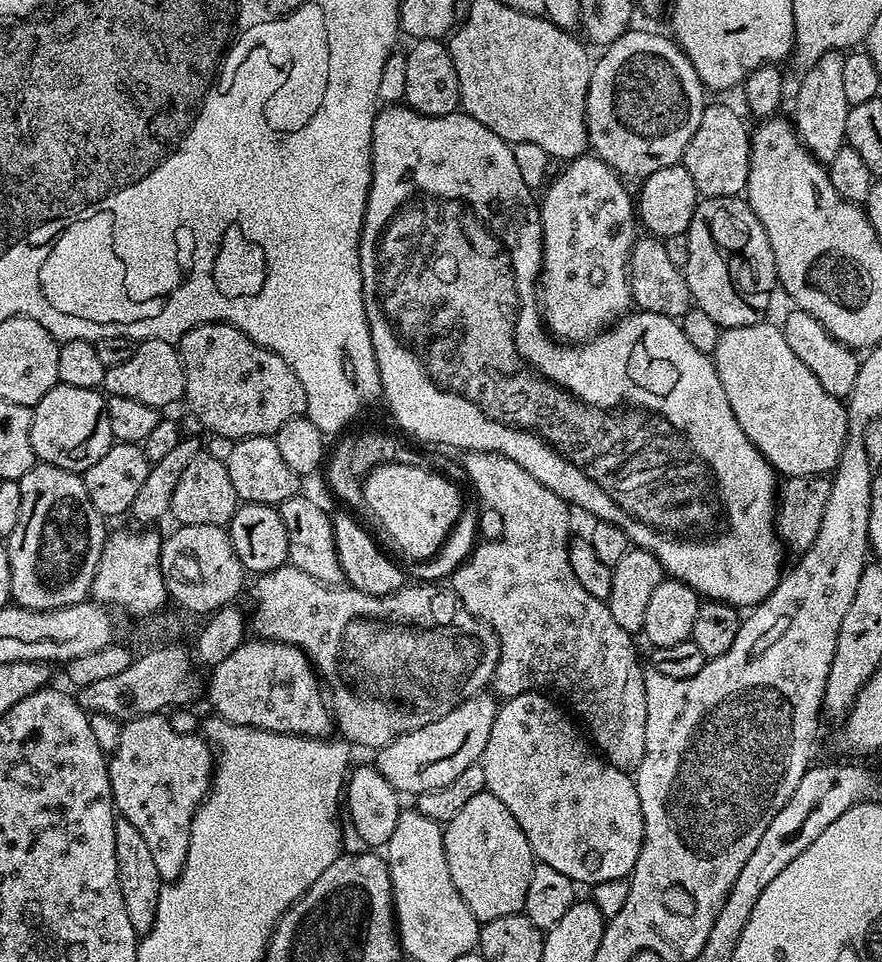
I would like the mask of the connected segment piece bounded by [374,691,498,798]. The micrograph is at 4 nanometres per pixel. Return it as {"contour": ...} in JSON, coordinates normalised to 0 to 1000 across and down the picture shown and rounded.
{"contour":[[[552,718],[528,726],[523,732],[515,734],[510,742],[501,742],[501,746],[443,769],[438,777],[425,783],[424,796],[433,805],[433,809],[438,809],[438,813],[442,813],[442,817],[447,817],[450,823],[455,825],[464,823],[464,828],[467,830],[476,827],[480,823],[495,823],[499,819],[510,817],[522,809],[528,796],[541,793],[548,786],[551,771],[556,771],[556,755],[560,755],[563,735],[563,725]]]}

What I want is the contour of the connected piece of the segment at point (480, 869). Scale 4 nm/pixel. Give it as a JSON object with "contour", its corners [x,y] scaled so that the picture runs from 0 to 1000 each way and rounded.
{"contour":[[[552,821],[537,825],[515,850],[507,852],[502,863],[506,900],[510,900],[510,913],[524,929],[524,938],[533,942],[533,950],[548,958],[593,949],[605,901],[603,880],[583,846],[565,828]]]}

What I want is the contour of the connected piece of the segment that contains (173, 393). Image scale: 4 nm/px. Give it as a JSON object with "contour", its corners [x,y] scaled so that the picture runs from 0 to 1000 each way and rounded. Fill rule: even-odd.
{"contour":[[[161,353],[155,357],[152,368],[147,368],[144,376],[118,384],[116,403],[122,412],[152,414],[152,418],[162,418],[164,422],[189,426],[194,420],[209,416],[210,401],[203,361],[194,353]]]}

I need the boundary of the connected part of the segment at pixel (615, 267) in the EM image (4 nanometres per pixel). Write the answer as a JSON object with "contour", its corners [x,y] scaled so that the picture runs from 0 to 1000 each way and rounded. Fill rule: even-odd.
{"contour":[[[663,160],[656,162],[654,166],[643,167],[635,180],[627,182],[620,188],[616,196],[615,207],[611,209],[612,230],[615,231],[615,247],[617,248],[617,277],[612,285],[612,294],[610,296],[610,311],[612,314],[612,323],[615,325],[616,336],[620,344],[625,346],[632,354],[635,356],[666,356],[672,349],[680,348],[681,345],[694,340],[704,328],[709,327],[718,319],[717,298],[712,292],[712,270],[717,267],[717,258],[721,255],[723,248],[723,220],[719,215],[719,204],[707,196],[709,188],[703,180],[687,168],[683,168],[675,160]]]}

